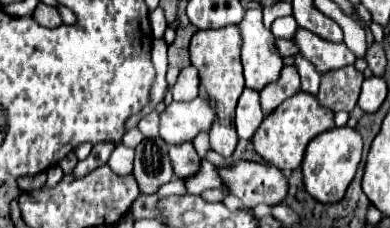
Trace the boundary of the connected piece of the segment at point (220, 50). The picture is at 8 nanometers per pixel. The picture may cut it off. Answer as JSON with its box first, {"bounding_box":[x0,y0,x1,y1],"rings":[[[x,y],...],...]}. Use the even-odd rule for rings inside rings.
{"bounding_box":[190,25,244,159],"rings":[[[228,25],[224,29],[196,31],[190,41],[190,61],[198,69],[199,96],[209,100],[216,111],[209,131],[210,147],[228,159],[238,143],[238,133],[234,127],[234,109],[244,89],[240,65],[240,31],[236,31],[236,25]]]}

